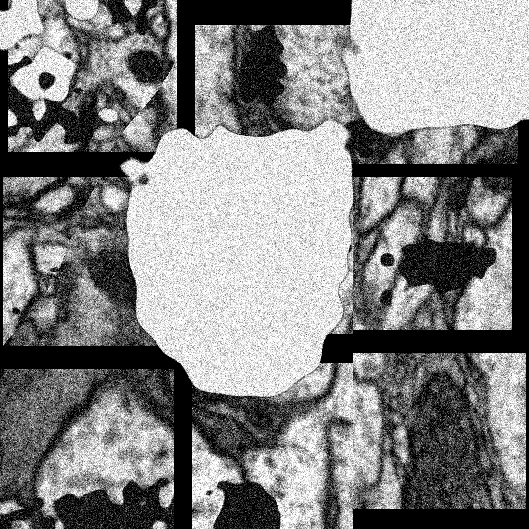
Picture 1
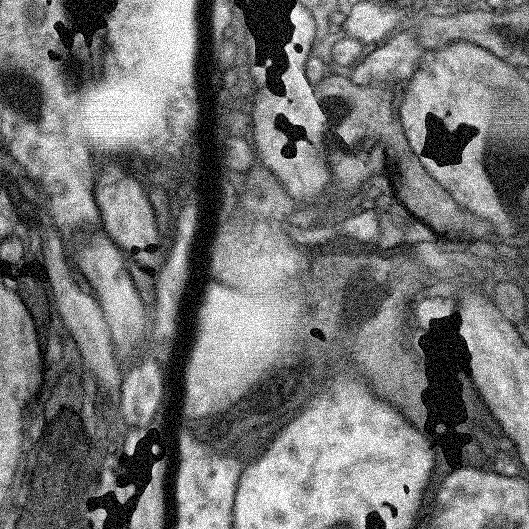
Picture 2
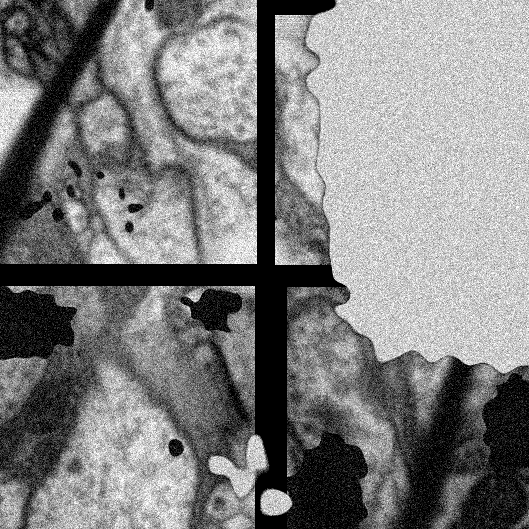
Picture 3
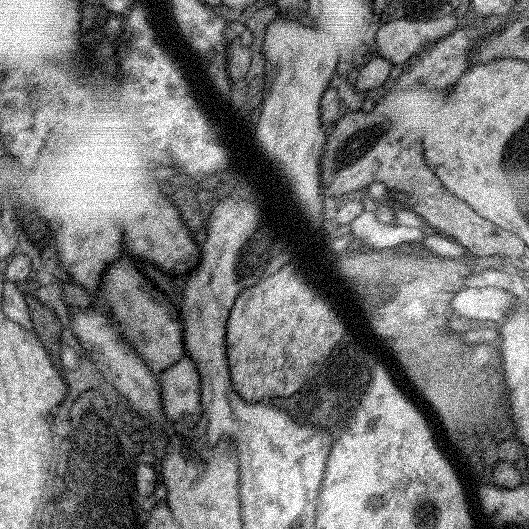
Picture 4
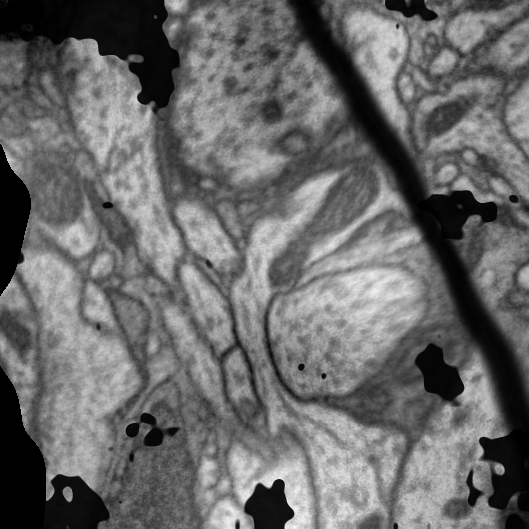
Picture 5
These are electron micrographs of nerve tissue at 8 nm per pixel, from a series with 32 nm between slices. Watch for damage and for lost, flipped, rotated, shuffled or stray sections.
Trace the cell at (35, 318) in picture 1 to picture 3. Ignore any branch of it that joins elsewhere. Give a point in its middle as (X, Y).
(196, 334)

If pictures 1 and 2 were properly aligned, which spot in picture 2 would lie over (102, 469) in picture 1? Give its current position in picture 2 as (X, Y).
(351, 454)

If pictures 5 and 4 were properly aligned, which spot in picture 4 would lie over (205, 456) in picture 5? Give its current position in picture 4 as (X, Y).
(143, 465)

